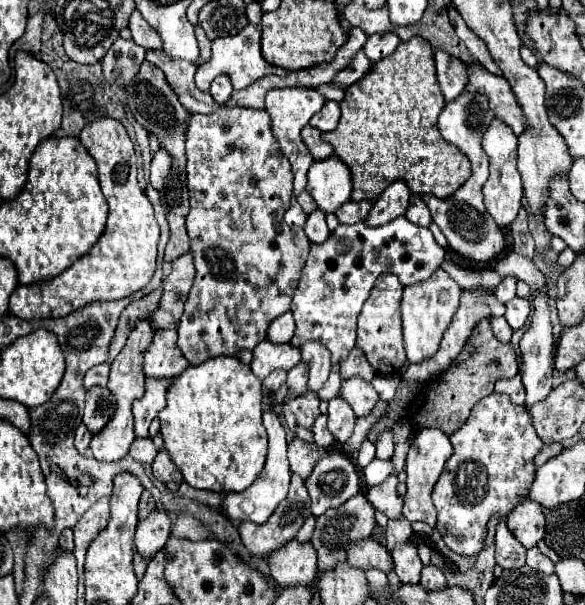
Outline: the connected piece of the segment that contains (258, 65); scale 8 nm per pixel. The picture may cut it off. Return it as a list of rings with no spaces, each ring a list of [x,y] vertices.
[[[247,25],[247,29],[243,29],[235,37],[219,37],[219,39],[213,41],[211,59],[197,67],[197,73],[195,73],[197,89],[209,91],[209,85],[217,75],[227,75],[233,83],[233,89],[241,91],[241,89],[247,89],[249,85],[253,85],[257,79],[261,79],[265,75],[287,75],[287,71],[281,69],[281,67],[269,65],[261,57],[261,31],[255,25]]]

